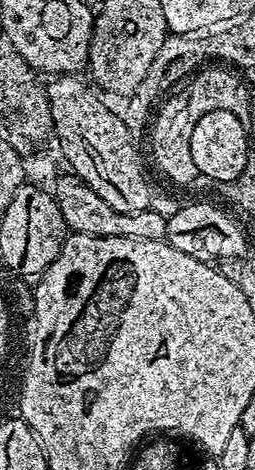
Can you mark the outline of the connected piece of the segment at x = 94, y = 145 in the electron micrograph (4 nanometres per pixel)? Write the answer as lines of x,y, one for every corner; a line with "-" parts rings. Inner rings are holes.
58,74
44,84
53,120
52,136
58,139
67,162
74,167
71,168
73,175
92,186
112,210
139,212
151,207
150,188
146,185
138,152
130,141
132,134
126,128
125,119
119,113
117,116
97,91
90,92
91,85
85,79
78,78
74,74

